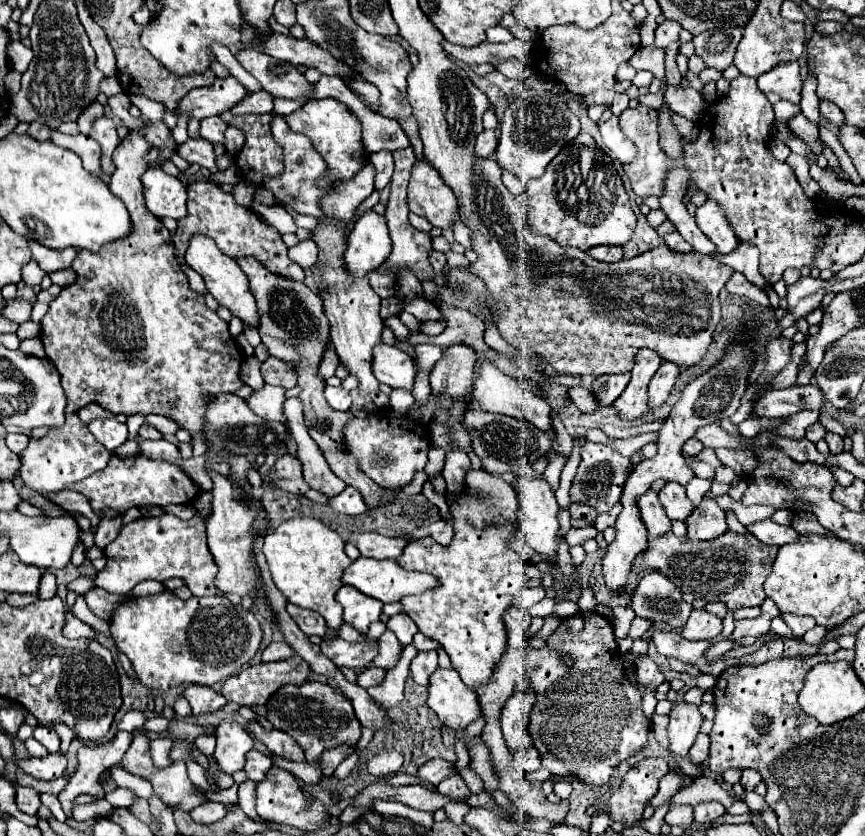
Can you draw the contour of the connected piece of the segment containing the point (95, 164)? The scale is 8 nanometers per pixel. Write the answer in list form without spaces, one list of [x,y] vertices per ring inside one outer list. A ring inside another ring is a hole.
[[[58,130],[53,132],[51,142],[55,142],[57,146],[69,148],[73,152],[77,152],[81,156],[83,166],[87,172],[91,172],[97,178],[103,178],[103,170],[101,170],[101,154],[99,154],[99,144],[89,138],[89,136],[70,136],[61,134]]]

